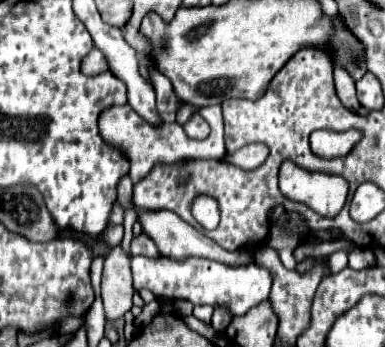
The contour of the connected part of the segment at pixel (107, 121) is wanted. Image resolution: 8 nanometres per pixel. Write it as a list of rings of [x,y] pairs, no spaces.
[[[214,105],[213,107],[205,107],[199,111],[201,117],[208,121],[211,127],[211,135],[205,141],[193,141],[185,135],[183,127],[179,123],[165,123],[159,131],[155,131],[155,127],[147,127],[147,123],[143,123],[143,119],[139,119],[139,115],[135,115],[135,111],[131,111],[131,107],[109,107],[107,111],[103,111],[101,119],[99,119],[99,129],[103,139],[109,139],[111,145],[119,147],[121,151],[127,151],[129,163],[131,163],[131,171],[129,177],[135,183],[143,181],[153,167],[157,165],[173,165],[179,159],[221,159],[225,163],[231,163],[235,167],[243,167],[243,169],[255,169],[259,167],[267,155],[269,155],[269,147],[267,145],[247,145],[237,149],[235,153],[225,153],[225,140],[224,140],[224,122],[222,116],[221,105]]]

